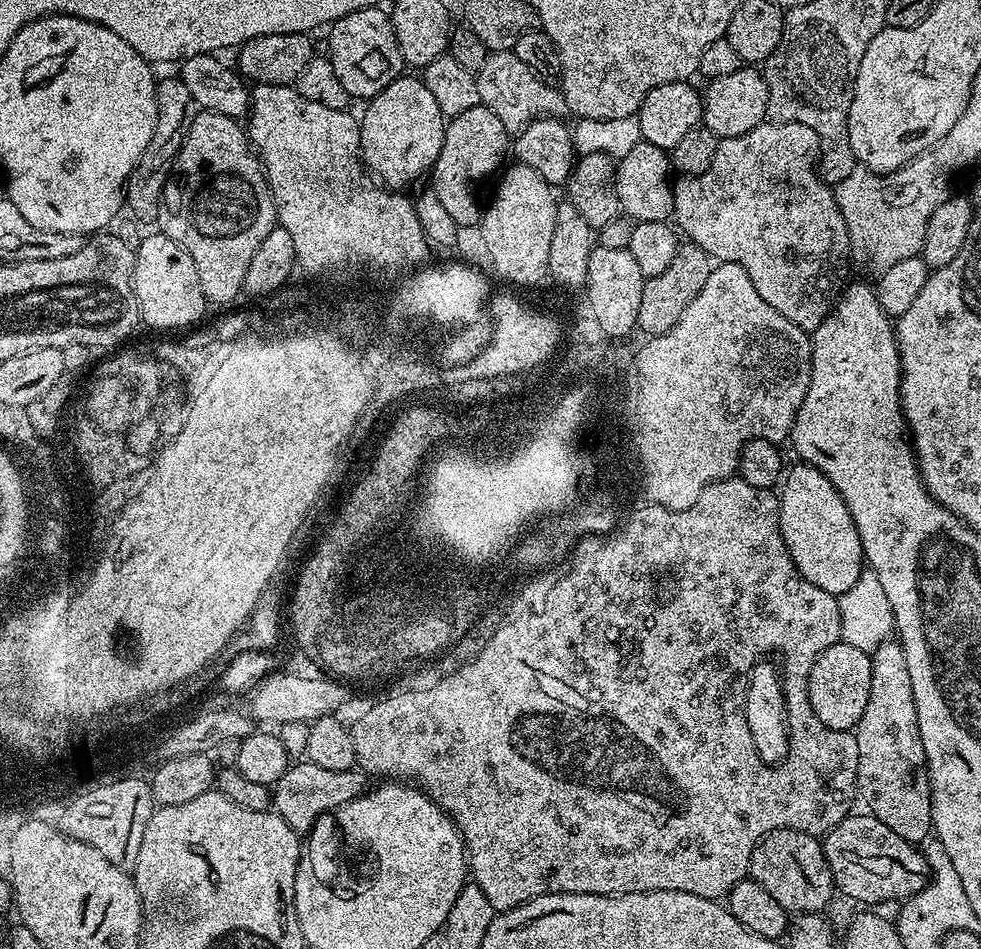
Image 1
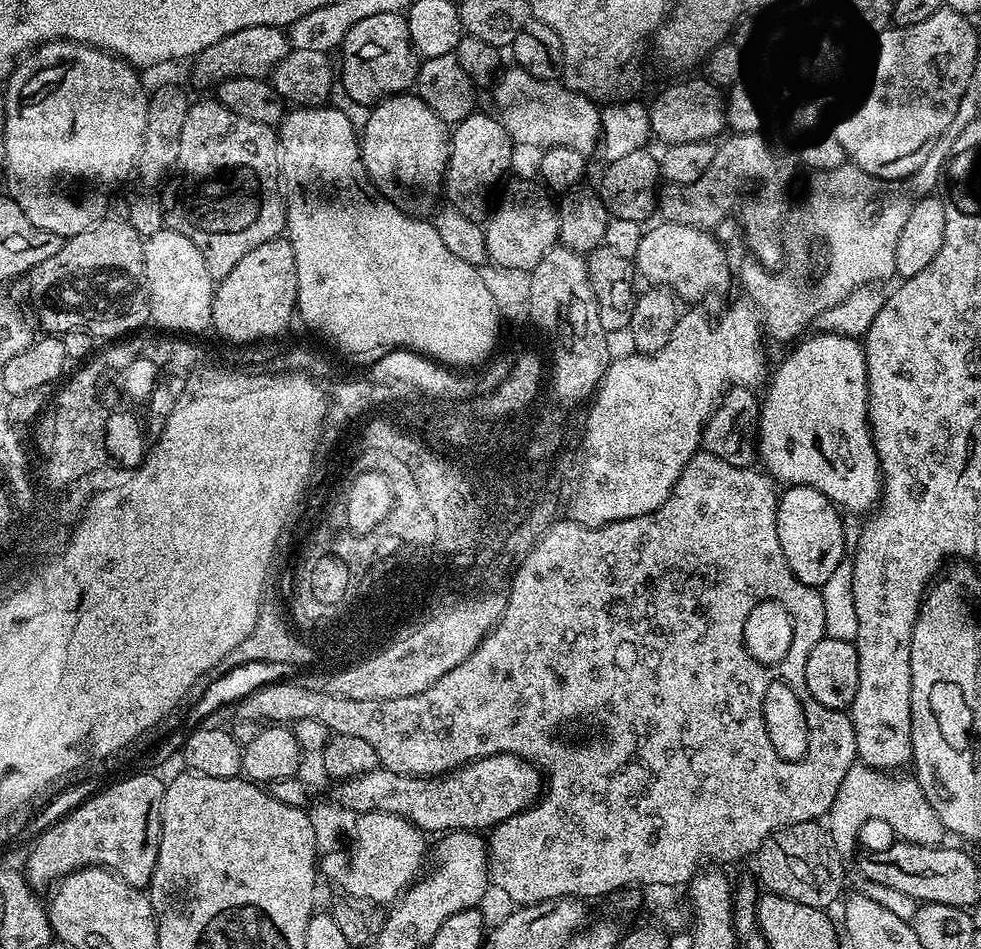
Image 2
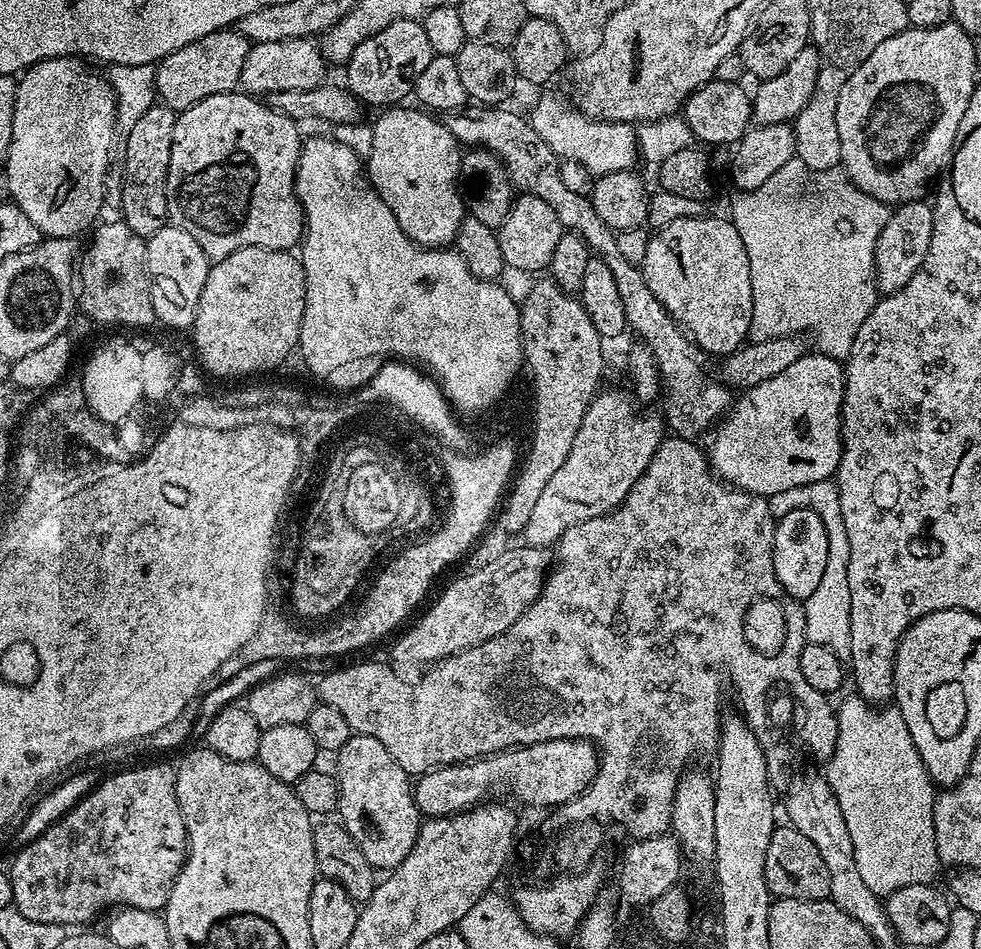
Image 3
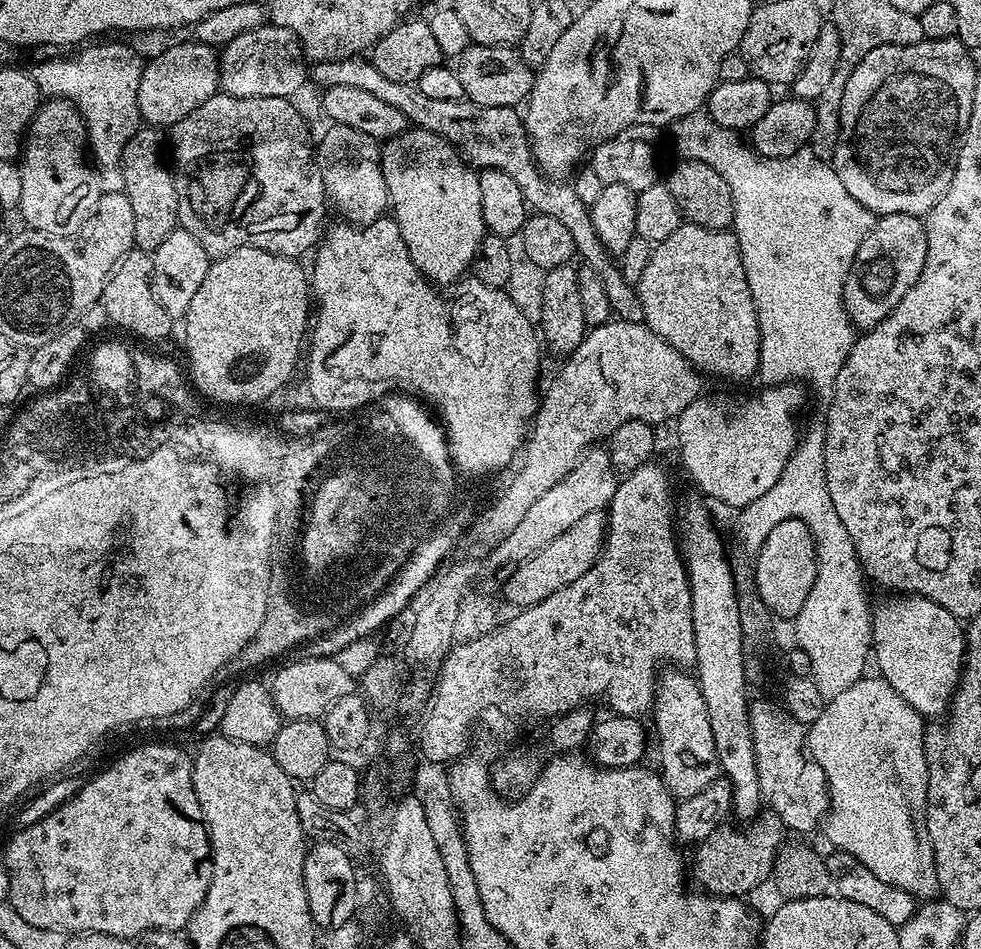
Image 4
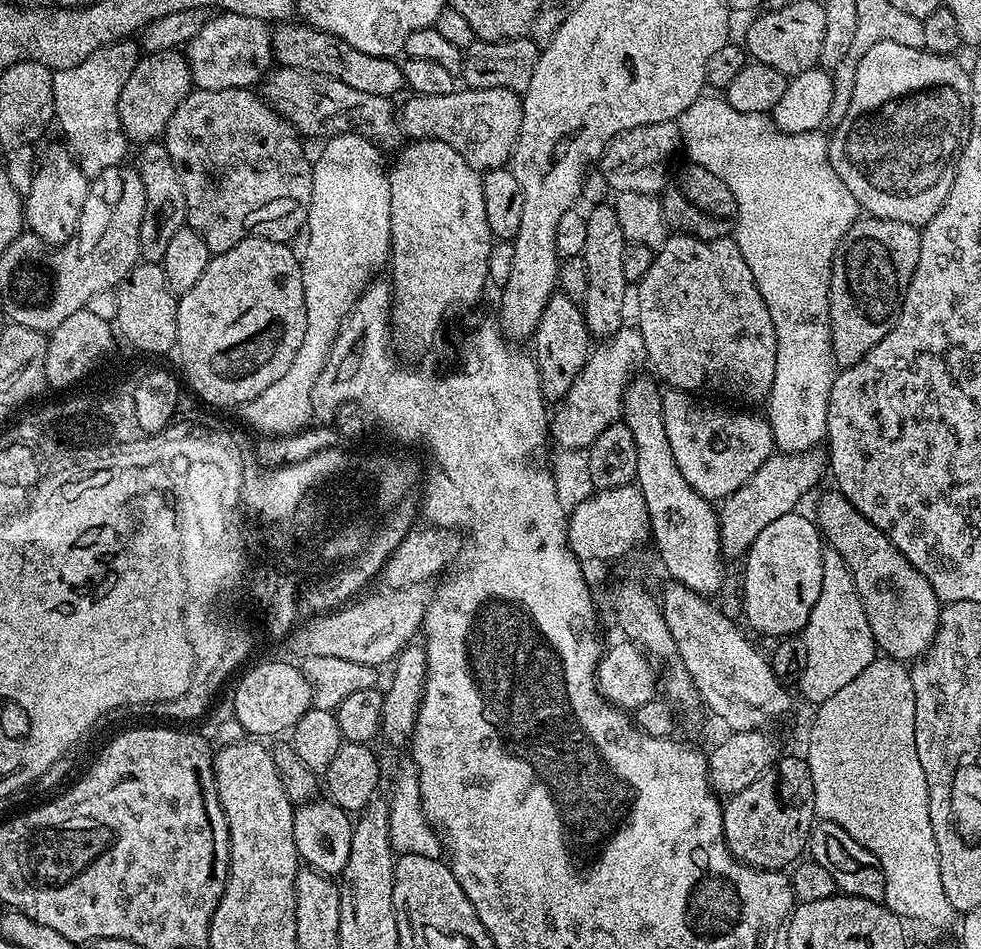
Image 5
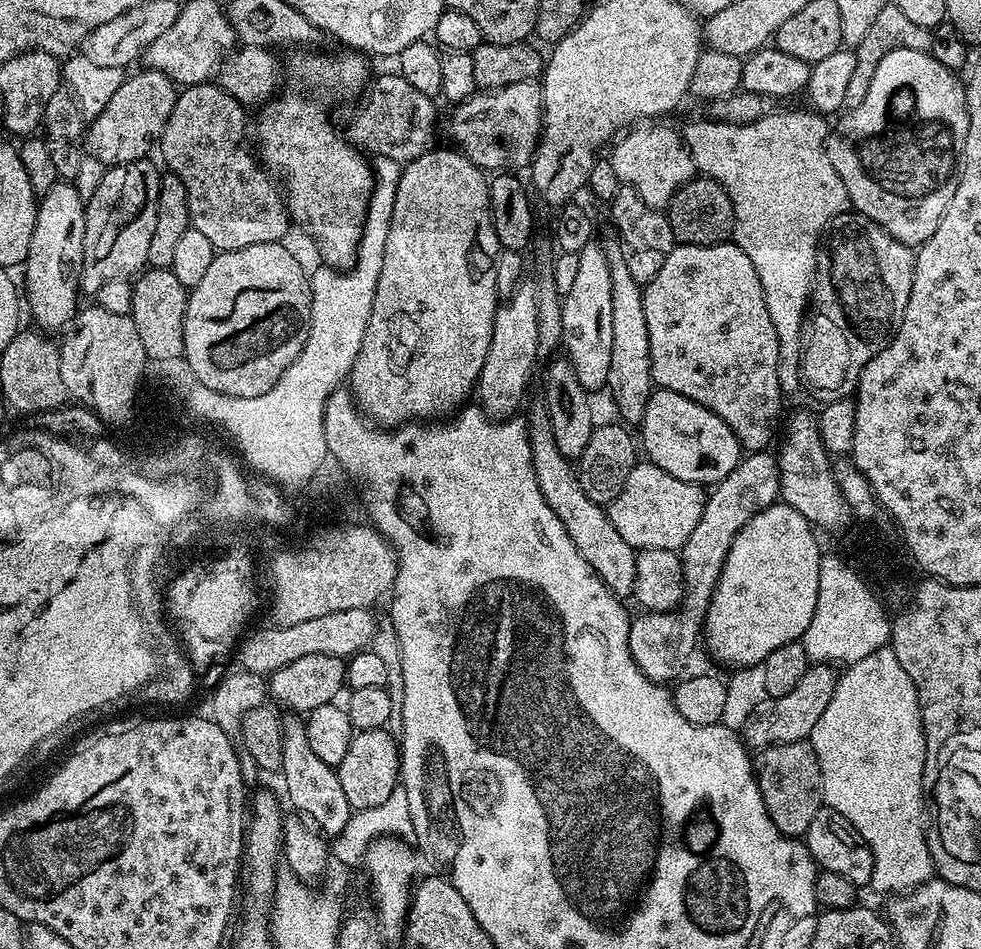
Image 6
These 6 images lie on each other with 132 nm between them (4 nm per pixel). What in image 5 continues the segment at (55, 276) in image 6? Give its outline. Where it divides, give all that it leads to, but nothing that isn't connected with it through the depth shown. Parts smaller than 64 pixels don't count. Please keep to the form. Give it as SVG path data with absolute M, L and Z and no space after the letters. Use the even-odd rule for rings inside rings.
M67 147L52 148L45 156L43 153L38 160L30 194L23 197L27 231L34 233L45 245L67 244L75 237L76 227L80 224L80 215L82 206L86 202L89 183L90 180L84 176Z

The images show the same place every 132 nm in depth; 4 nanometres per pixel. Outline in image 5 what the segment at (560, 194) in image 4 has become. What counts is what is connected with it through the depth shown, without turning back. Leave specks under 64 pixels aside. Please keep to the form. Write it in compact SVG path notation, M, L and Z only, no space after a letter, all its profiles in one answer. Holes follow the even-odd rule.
M307 22L292 23L277 23L272 34L272 52L279 67L326 74L330 78L346 82L346 86L354 86L354 90L363 90L365 94L375 96L396 98L400 91L405 91L404 70L395 59L362 54L362 50L354 50L350 42L323 32L320 28L313 28Z

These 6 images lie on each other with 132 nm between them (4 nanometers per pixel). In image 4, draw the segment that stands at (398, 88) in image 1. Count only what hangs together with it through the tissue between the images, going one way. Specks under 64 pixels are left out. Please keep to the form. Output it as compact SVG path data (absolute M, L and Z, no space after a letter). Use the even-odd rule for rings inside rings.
M409 127L381 147L380 169L382 178L386 178L391 215L402 234L402 242L406 242L414 266L418 266L420 273L437 286L455 285L471 269L478 246L486 235L479 175L447 140L414 127Z

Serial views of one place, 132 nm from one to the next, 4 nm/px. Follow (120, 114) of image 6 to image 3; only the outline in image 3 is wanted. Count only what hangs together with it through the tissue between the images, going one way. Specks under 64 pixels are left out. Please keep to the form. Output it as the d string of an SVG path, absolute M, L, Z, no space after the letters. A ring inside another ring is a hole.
M230 27L214 34L206 34L206 38L190 42L190 46L182 46L182 50L174 50L174 54L162 58L155 65L156 95L159 103L173 108L179 114L202 102L202 98L210 98L210 94L237 91L249 47L250 41L236 31L235 27Z

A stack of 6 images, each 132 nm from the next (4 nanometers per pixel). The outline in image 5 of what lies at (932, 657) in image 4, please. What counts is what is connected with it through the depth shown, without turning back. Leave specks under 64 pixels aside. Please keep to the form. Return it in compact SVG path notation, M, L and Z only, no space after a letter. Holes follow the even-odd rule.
M838 490L831 491L817 502L814 523L820 529L827 547L842 554L842 562L846 562L854 578L858 598L862 598L862 610L866 610L866 622L870 622L870 630L874 634L877 649L890 660L901 662L919 660L934 642L940 625L942 601L936 596L933 581L914 568L912 563L894 546L894 542L890 542L890 538L886 538L886 534L882 534L878 526L871 524L842 493Z

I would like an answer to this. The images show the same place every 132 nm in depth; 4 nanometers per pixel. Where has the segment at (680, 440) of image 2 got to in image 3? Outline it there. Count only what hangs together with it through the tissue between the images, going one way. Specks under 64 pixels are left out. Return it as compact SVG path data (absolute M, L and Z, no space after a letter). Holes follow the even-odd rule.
M601 391L595 397L582 418L582 424L578 432L574 435L573 445L570 452L566 455L566 460L555 471L550 482L546 483L540 503L536 505L536 512L533 512L532 521L529 524L528 536L535 543L548 543L548 540L559 541L570 526L578 526L578 522L586 522L590 518L604 516L623 502L634 482L642 478L646 466L654 458L658 446L663 442L666 435L666 424L659 415L647 416L644 412L636 409L637 401L627 392L605 392Z

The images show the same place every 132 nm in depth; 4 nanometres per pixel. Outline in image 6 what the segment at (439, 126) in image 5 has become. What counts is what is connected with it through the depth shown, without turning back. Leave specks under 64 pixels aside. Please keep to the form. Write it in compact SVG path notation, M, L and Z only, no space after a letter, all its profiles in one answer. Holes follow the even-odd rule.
M536 80L514 82L514 86L499 88L497 92L477 91L476 95L451 110L452 121L448 124L448 132L453 140L451 143L458 146L471 164L481 170L520 170L516 168L529 167L540 143L540 133L544 131L544 90Z

